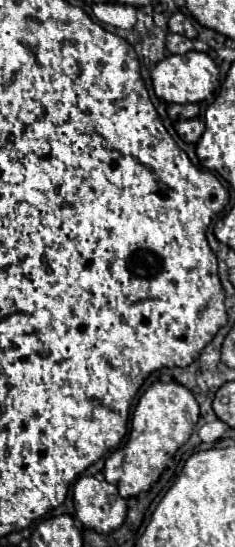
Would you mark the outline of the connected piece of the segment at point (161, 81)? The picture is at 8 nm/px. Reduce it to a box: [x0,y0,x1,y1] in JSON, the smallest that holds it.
[151,50,219,104]

